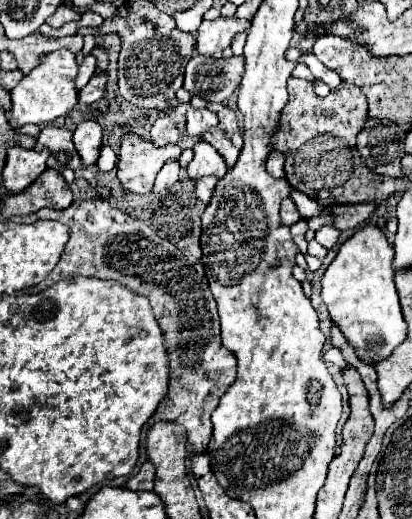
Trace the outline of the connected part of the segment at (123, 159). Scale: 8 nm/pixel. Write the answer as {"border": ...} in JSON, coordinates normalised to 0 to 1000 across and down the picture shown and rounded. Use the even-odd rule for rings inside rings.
{"border":[[[303,256],[289,279],[284,341],[303,368],[362,372],[371,364],[376,341],[410,306],[434,306],[434,279],[376,283],[328,256]]]}

